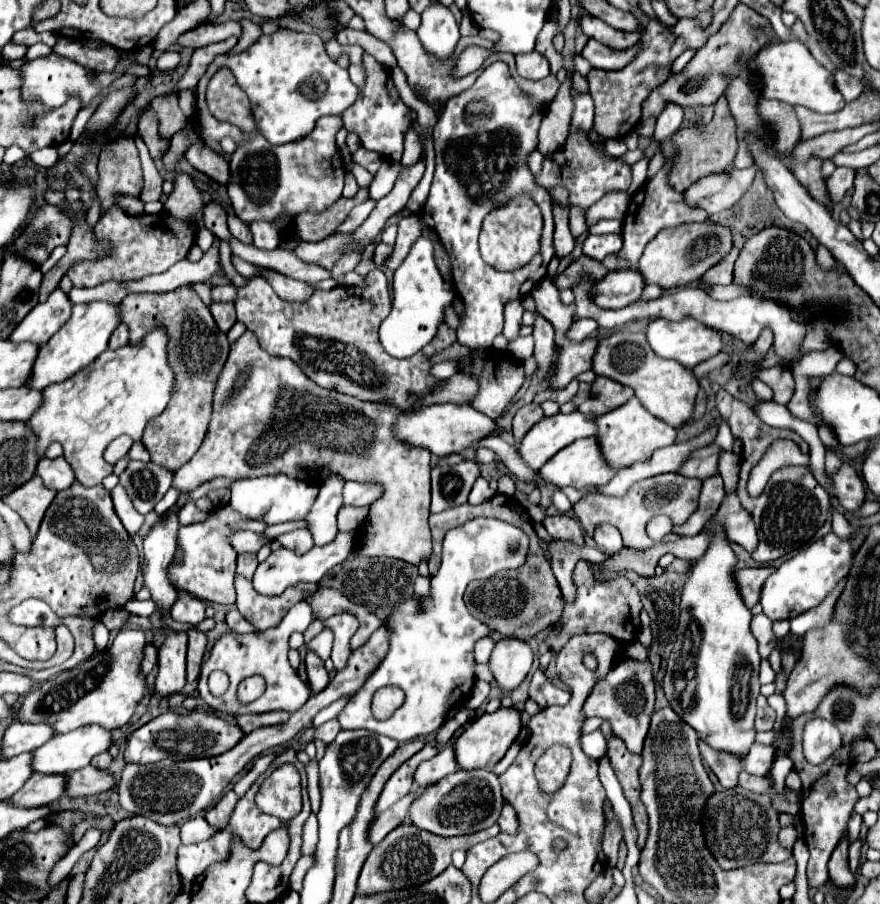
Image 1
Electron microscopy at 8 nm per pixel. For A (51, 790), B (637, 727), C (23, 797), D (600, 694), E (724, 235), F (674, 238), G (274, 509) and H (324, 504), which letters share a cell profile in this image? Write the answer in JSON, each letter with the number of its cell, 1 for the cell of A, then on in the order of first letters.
{"A":1,"B":2,"C":1,"D":2,"E":3,"F":3,"G":4,"H":5}

